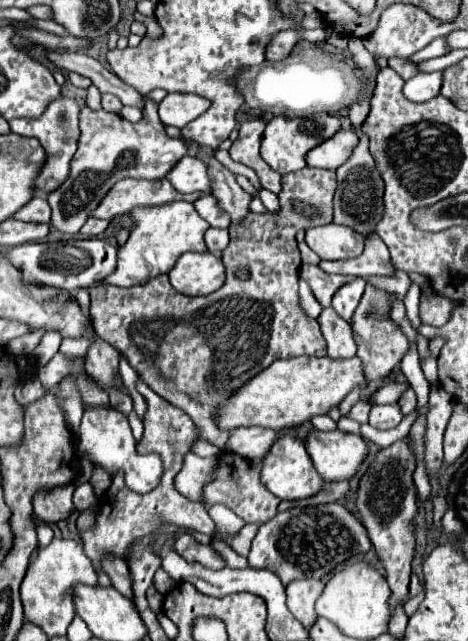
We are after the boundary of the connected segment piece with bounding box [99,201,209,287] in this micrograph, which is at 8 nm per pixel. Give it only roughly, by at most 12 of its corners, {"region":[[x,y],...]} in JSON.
{"region":[[193,203],[131,209],[113,277],[133,287],[207,251]]}

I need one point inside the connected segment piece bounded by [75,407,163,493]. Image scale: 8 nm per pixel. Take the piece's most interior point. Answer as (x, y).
(115, 449)

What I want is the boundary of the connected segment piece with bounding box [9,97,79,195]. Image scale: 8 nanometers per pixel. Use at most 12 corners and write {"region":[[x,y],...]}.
{"region":[[69,97],[41,119],[13,119],[11,131],[35,137],[45,163],[35,193],[69,177],[79,141],[79,105]]}

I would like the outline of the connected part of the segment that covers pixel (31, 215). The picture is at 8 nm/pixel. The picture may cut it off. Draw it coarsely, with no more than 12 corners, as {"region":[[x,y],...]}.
{"region":[[33,197],[13,215],[17,221],[49,223],[47,199]]}

